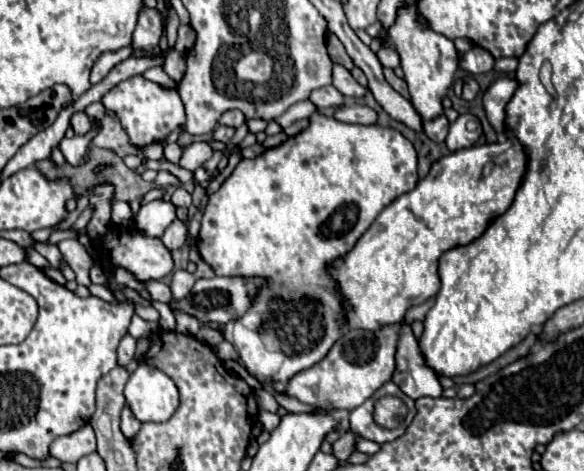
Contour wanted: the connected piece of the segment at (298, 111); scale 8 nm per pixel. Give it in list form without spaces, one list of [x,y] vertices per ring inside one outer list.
[[[300,101],[300,103],[292,105],[284,115],[280,115],[280,117],[276,119],[276,123],[278,123],[282,129],[286,129],[286,127],[288,127],[288,125],[292,125],[294,121],[310,117],[314,111],[316,111],[316,107],[314,107],[310,101]]]

